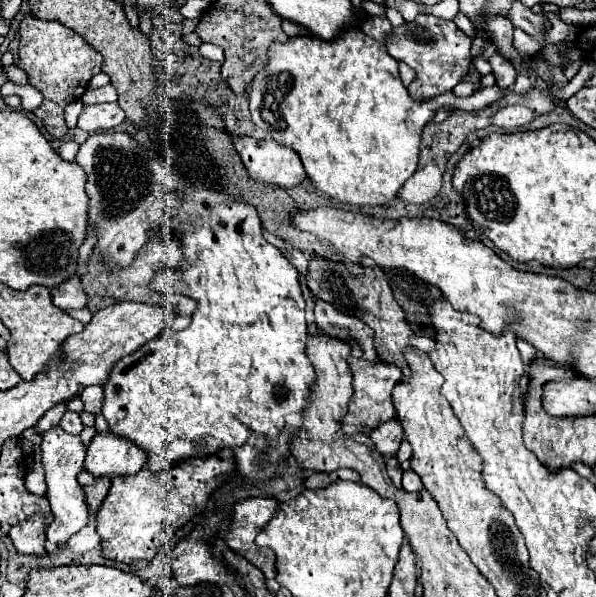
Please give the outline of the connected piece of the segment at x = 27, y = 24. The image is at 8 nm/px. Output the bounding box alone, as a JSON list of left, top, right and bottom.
[20,17,102,139]

